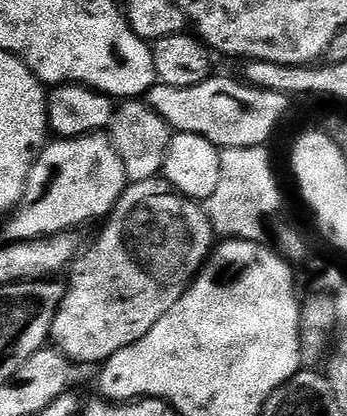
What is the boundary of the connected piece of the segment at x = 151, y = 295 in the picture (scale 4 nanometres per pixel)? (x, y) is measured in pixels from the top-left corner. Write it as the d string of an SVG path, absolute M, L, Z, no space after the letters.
M163 178L146 180L136 184L128 183L127 189L115 204L115 209L112 210L110 216L102 221L101 227L103 229L100 230L99 237L92 244L90 241L89 247L76 259L70 269L71 285L69 283L66 285L63 301L57 310L57 318L51 327L50 343L76 365L95 364L94 366L102 366L109 357L117 354L117 350L125 350L125 346L133 346L133 342L145 338L145 334L149 334L149 330L153 330L153 326L157 326L157 322L161 322L161 318L165 318L165 314L169 314L169 310L173 310L173 306L177 306L177 302L190 288L191 281L202 272L203 265L207 263L213 251L213 231L209 218L204 214L202 207L196 201L180 195Z

